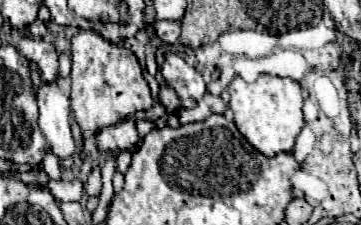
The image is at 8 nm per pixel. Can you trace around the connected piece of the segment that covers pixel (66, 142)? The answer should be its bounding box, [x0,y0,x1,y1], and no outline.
[37,84,75,170]

